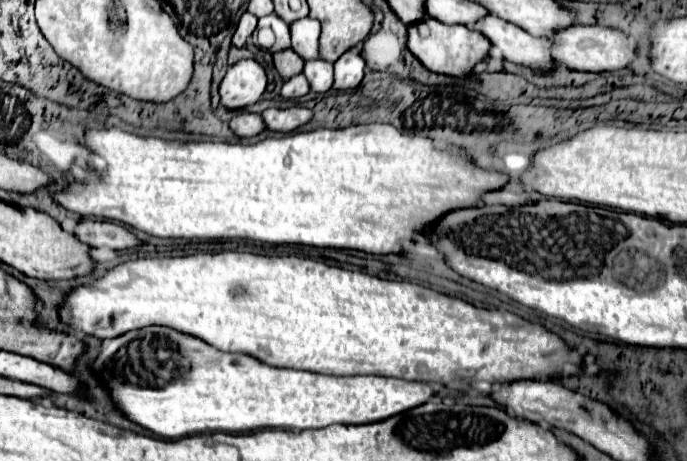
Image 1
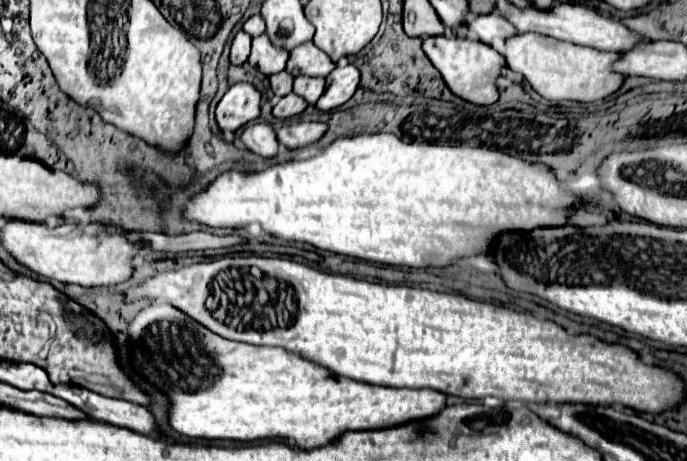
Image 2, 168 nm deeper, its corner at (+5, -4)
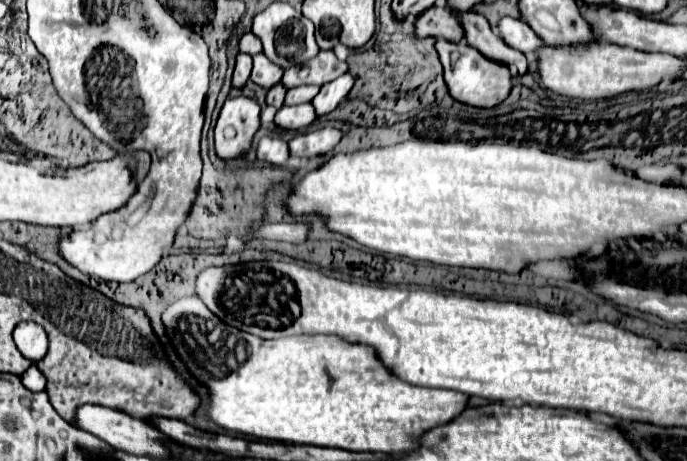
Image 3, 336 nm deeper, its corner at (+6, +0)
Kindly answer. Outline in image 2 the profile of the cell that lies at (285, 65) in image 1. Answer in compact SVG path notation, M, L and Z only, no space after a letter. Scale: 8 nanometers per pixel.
M281 71L279 75L271 75L269 81L271 81L271 91L273 91L277 97L285 97L287 93L291 93L293 77L291 77L287 71Z

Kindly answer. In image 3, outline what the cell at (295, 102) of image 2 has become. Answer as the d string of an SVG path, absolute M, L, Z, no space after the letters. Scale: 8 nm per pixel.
M312 103L302 105L282 105L276 113L276 125L282 129L302 129L316 119Z

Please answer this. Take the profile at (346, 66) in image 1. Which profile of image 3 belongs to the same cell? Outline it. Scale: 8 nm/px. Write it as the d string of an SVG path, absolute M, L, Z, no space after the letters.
M344 73L338 79L324 83L320 93L312 99L316 115L326 115L326 113L334 111L338 107L338 103L350 93L352 85L354 85L354 77L350 73Z

